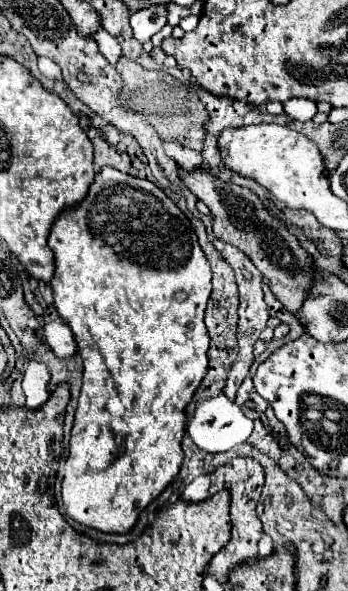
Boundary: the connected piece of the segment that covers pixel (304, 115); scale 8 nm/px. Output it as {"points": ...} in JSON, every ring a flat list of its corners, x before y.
{"points":[[291,98,283,104,283,108,289,118,299,120,299,122,309,122,317,114,315,102,309,102,307,98]]}

